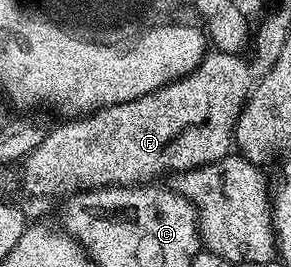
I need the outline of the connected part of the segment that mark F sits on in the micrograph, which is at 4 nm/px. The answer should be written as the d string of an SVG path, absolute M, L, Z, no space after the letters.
M220 51L206 52L195 71L151 91L151 95L131 99L131 103L97 109L93 113L66 120L66 125L54 124L43 143L39 143L39 147L35 147L35 151L20 162L22 191L33 197L65 199L74 193L84 193L86 189L105 189L109 185L144 187L161 179L157 177L168 178L186 173L189 169L210 165L230 156L235 145L233 132L237 130L241 108L249 100L255 84L253 69L243 58Z

